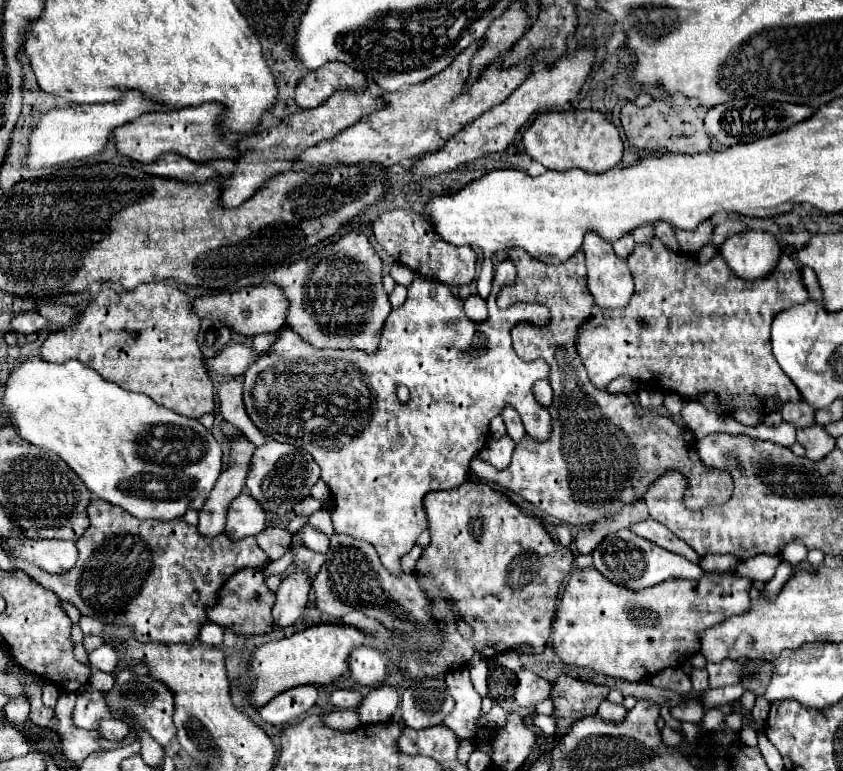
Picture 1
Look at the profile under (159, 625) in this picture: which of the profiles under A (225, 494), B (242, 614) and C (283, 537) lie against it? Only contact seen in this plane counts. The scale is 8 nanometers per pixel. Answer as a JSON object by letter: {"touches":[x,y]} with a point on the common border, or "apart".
{"A":{"touches":[207,535]},"B":{"touches":[225,582]},"C":{"touches":[261,548]}}

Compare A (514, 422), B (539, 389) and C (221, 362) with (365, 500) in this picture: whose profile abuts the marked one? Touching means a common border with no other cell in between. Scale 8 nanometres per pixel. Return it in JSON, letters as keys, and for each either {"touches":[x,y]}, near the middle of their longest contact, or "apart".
{"A":{"touches":[518,414]},"B":{"touches":[533,394]},"C":{"touches":[251,366]}}

